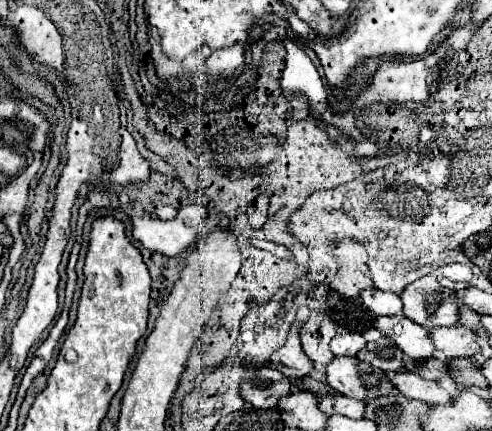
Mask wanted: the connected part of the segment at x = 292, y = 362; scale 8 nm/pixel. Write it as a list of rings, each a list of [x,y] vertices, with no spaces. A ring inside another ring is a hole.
[[[303,305],[297,309],[297,317],[295,317],[295,323],[289,327],[289,335],[287,335],[287,341],[281,349],[273,351],[271,357],[269,357],[269,363],[281,371],[287,379],[301,379],[305,377],[313,363],[309,363],[309,357],[301,351],[301,341],[299,341],[299,325],[309,317],[309,309]]]

